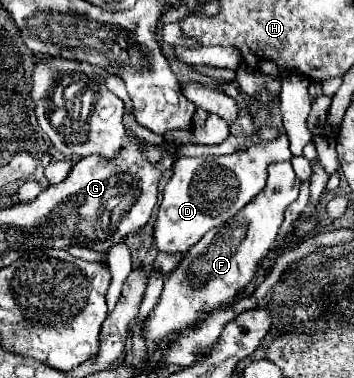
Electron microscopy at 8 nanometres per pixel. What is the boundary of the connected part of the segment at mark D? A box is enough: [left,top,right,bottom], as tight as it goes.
[155,129,291,255]

